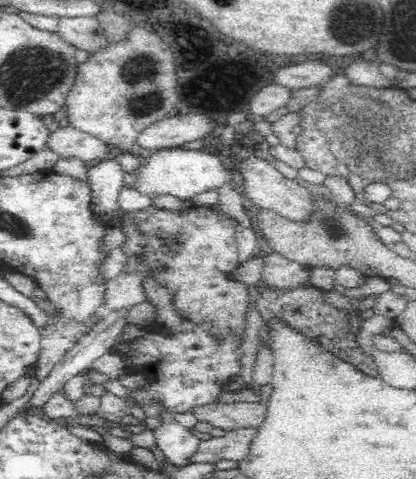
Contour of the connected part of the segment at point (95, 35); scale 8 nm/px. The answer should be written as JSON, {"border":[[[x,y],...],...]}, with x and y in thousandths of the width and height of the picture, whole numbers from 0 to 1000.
{"border":[[[147,33],[139,40],[137,69],[175,98],[209,106],[219,100],[238,100],[243,92],[252,92],[252,84],[260,84],[243,52],[224,35]]]}

